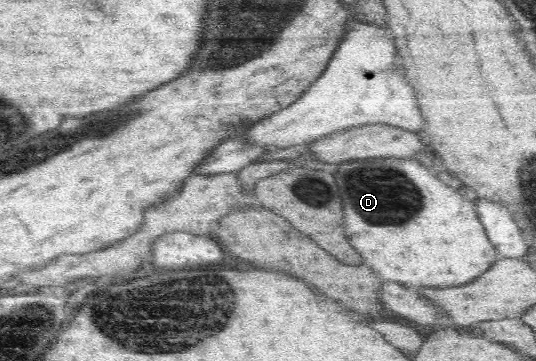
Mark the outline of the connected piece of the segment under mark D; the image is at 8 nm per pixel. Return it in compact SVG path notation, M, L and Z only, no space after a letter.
M415 158L345 161L338 165L333 176L339 186L339 196L345 208L345 234L349 236L351 246L381 278L411 286L453 288L475 280L497 260L497 252L485 236L485 230L477 218L475 204L463 198L450 184L443 184L435 170L427 170L427 167Z

